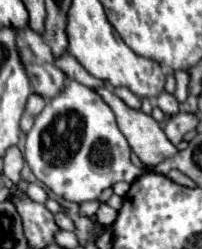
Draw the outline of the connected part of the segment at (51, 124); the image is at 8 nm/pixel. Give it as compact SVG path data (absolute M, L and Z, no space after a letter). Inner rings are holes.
M68 80L64 90L46 102L28 132L24 150L32 174L56 196L76 204L100 200L104 188L110 188L116 182L134 182L144 170L130 162L130 154L132 150L116 124L112 108L96 90L82 86L76 80Z

